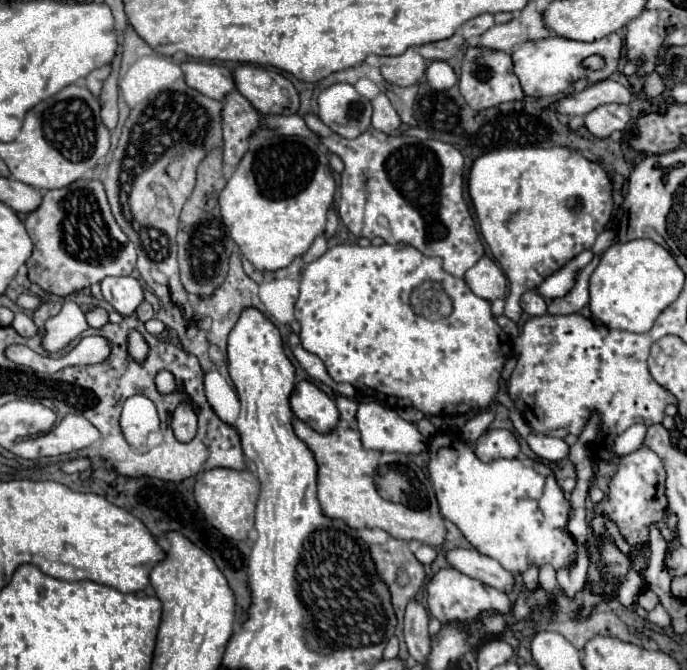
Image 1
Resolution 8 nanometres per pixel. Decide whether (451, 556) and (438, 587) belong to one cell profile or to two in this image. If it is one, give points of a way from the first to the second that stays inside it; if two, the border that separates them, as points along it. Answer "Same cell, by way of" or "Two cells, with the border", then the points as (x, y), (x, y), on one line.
Two cells, with the border (450, 566), (460, 571), (460, 573), (468, 575), (468, 577), (478, 579), (478, 581), (482, 581), (482, 583), (491, 585), (508, 594)

